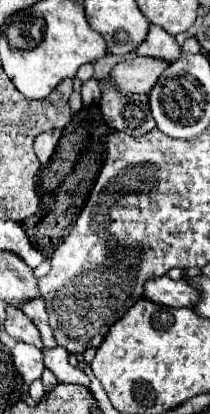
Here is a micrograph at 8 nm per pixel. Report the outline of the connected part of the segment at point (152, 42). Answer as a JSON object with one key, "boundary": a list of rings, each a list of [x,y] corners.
{"boundary":[[[153,24],[149,28],[145,42],[137,48],[137,54],[147,56],[147,58],[159,58],[159,60],[165,60],[165,62],[171,64],[171,62],[181,58],[181,48],[171,34],[167,34],[161,26],[157,28]]]}

